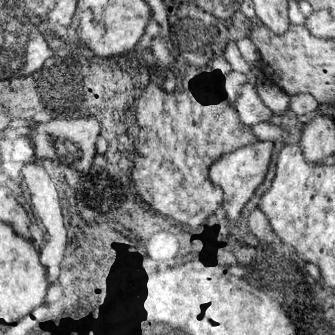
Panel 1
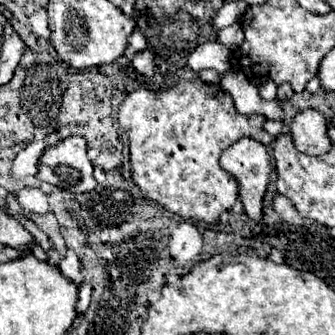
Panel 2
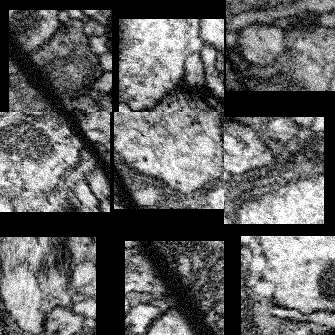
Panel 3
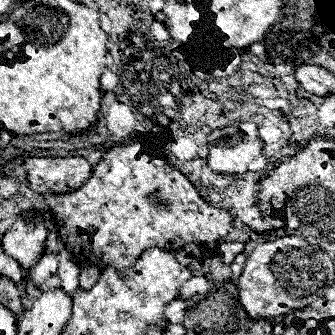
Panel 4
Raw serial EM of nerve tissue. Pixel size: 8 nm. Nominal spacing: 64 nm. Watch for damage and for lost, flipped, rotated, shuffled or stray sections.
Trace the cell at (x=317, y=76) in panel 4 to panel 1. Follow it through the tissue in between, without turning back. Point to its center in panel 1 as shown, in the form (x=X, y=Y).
(x=3, y=205)

